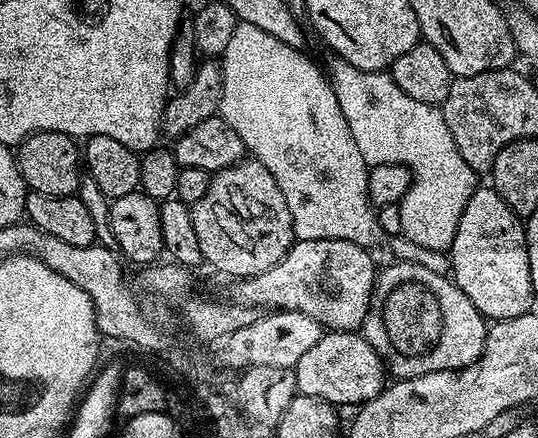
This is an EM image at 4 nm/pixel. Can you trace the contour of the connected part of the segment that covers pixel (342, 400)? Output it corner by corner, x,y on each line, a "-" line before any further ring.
356,331
325,332
314,347
298,359
295,371
297,394
305,393
337,407
365,405
378,396
386,384
384,360
376,354
374,347
370,347
368,340

